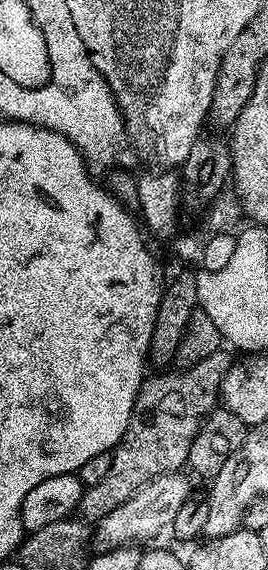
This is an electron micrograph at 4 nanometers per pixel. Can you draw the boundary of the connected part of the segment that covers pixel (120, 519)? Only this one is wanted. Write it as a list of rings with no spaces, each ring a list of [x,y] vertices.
[[[173,473],[170,475],[159,475],[158,478],[150,480],[130,499],[118,509],[106,513],[94,527],[94,543],[100,547],[101,552],[112,551],[118,547],[131,547],[143,545],[147,539],[160,535],[171,528],[174,521],[174,513],[182,509],[182,505],[188,500],[190,488],[188,479],[184,473]]]

